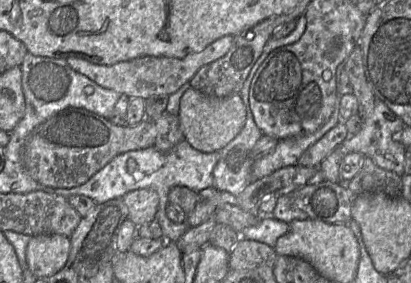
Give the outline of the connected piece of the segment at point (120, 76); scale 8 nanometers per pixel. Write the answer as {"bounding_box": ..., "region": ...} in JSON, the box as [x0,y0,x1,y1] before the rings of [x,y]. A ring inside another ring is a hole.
{"bounding_box":[67,35,233,99],"region":[[[230,35],[223,36],[202,51],[188,54],[184,58],[142,56],[118,62],[114,65],[98,65],[83,59],[70,57],[67,59],[67,64],[73,70],[85,75],[99,86],[114,90],[129,98],[140,97],[147,99],[157,95],[170,96],[185,83],[189,83],[200,68],[223,57],[232,46],[233,37]]]}

